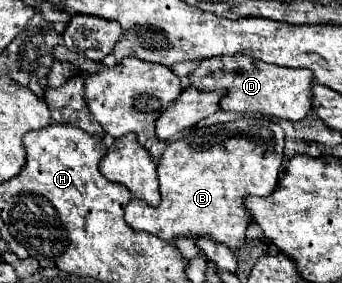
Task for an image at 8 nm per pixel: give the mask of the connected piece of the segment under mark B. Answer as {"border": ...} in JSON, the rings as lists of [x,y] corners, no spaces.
{"border":[[[242,117],[212,127],[198,127],[190,135],[172,141],[158,163],[162,201],[158,207],[132,199],[126,205],[126,223],[134,231],[152,233],[164,241],[178,235],[206,235],[230,249],[240,249],[246,241],[250,217],[244,209],[246,195],[270,195],[280,179],[284,157],[284,131],[254,117]]]}

